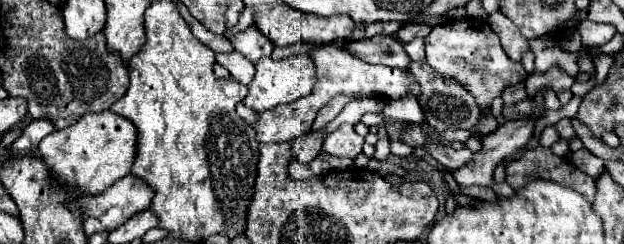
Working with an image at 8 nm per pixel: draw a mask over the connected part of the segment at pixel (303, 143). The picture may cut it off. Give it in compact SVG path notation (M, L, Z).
M306 132L298 136L292 142L292 156L298 158L302 164L310 164L320 154L324 138L326 134L320 134L320 132Z

